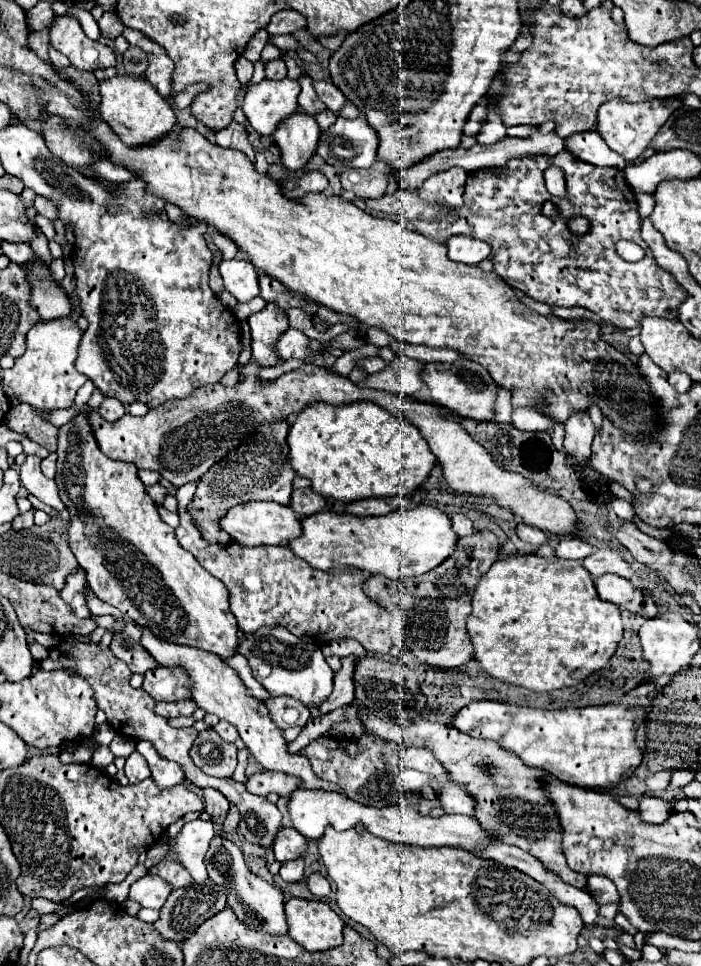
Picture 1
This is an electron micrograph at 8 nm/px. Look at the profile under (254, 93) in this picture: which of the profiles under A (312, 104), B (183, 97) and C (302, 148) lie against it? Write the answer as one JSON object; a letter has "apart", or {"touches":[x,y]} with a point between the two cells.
{"A":{"touches":[299,93]},"B":"apart","C":{"touches":[283,120]}}

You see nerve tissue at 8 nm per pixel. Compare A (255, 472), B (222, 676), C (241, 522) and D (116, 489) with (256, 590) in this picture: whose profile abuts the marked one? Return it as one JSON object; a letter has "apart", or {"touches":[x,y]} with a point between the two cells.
{"A":{"touches":[197,526]},"B":"apart","C":{"touches":[259,545]},"D":{"touches":[213,577]}}

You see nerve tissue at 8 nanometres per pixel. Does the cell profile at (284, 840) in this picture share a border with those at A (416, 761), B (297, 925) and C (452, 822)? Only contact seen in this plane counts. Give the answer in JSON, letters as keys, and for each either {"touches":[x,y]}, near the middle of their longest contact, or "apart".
{"A":"apart","B":"apart","C":{"touches":[299,832]}}

